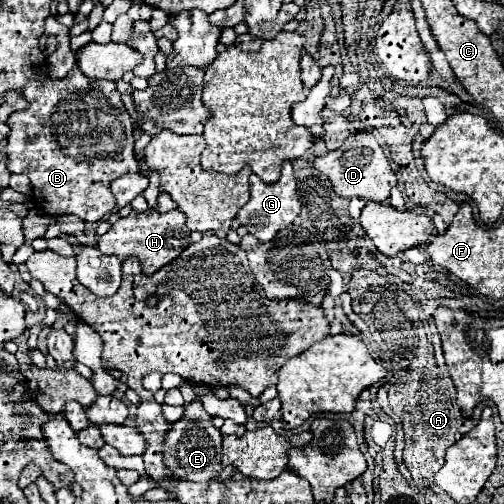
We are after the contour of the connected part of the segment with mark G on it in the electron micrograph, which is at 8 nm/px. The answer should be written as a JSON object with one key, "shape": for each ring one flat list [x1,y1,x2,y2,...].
{"shape":[[289,160,283,162,281,178,275,184,265,184,257,174,249,176,249,184,251,184,251,198,245,204,245,208,237,214,237,218,239,218,239,222,243,226,247,226,247,230,257,240,267,242,281,228,289,226,295,220,295,216,299,214,299,210,301,210,301,202,299,202,299,196,297,196,297,180,295,180,295,174,293,174,293,164]]}

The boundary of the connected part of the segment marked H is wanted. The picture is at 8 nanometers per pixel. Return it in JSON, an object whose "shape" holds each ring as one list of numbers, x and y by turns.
{"shape":[[149,208,147,212,131,212,125,218,119,218,109,232,99,236,99,250,103,254,115,254,121,260,127,256,135,256,141,262,141,272,143,274,153,274,171,260,175,260,189,244,189,228,185,226,185,214,181,210,171,210,165,214,159,214,157,210]]}

